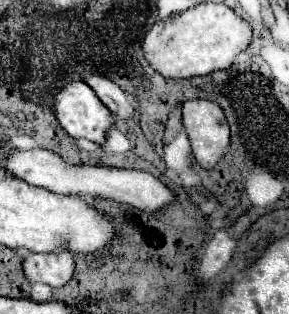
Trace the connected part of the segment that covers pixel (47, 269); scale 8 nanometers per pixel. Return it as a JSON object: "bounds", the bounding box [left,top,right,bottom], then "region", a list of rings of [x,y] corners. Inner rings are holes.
{"bounds":[23,250,73,286],"region":[[[61,250],[55,254],[27,254],[23,260],[25,276],[33,282],[43,282],[49,286],[63,286],[73,276],[73,258],[69,252]]]}

